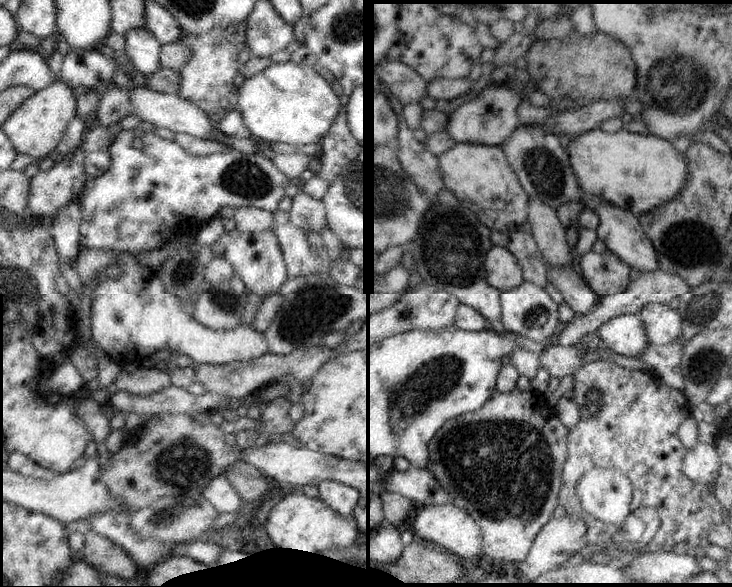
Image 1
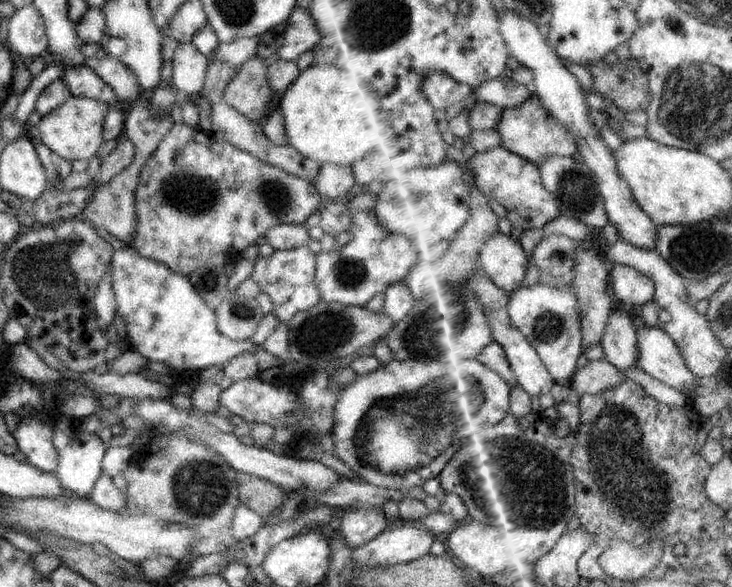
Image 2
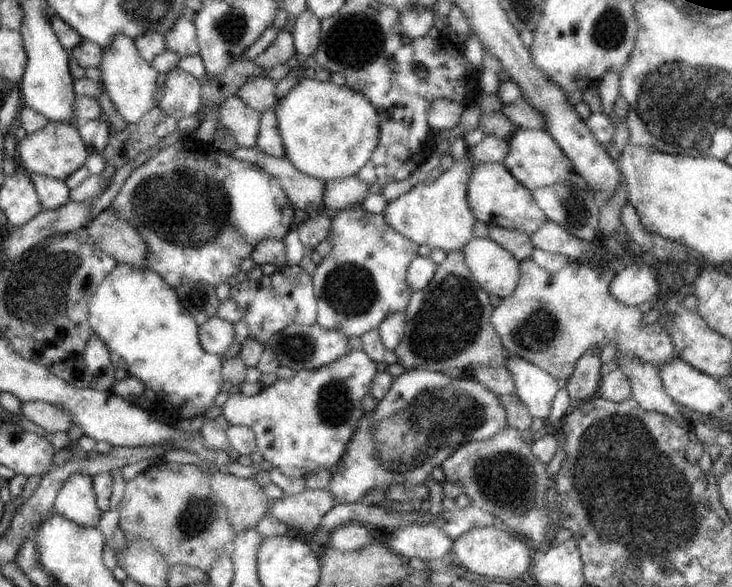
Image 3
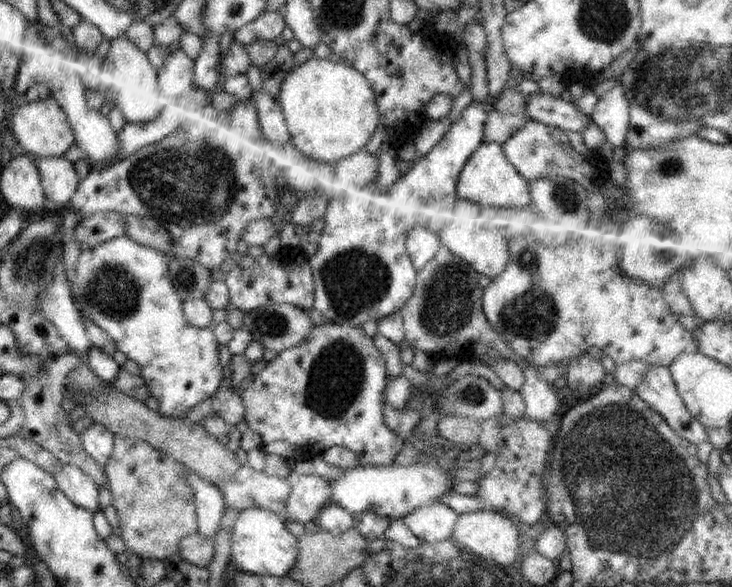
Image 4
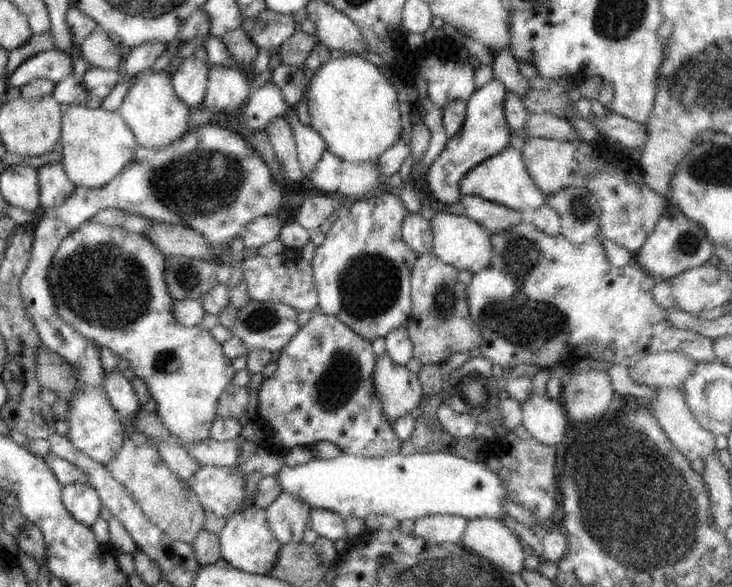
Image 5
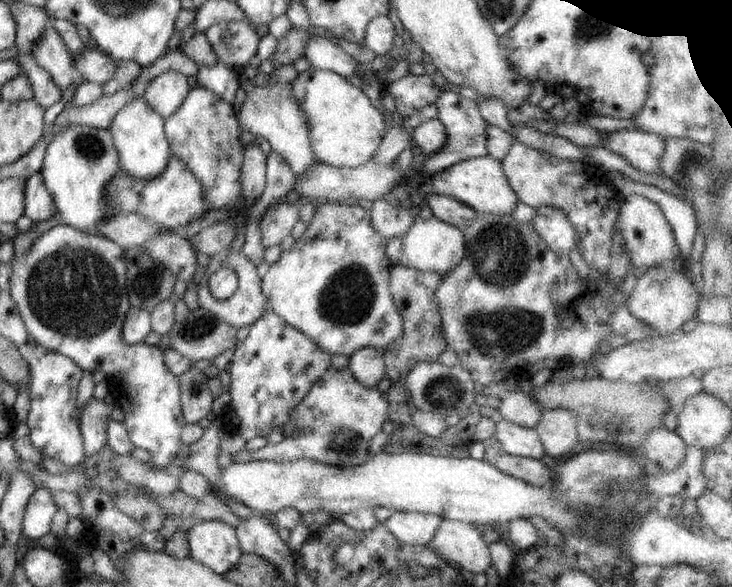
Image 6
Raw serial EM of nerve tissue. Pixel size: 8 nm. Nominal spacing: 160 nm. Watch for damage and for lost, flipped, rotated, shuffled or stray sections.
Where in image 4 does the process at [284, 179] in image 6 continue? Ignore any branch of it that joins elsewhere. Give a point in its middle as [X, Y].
[272, 124]

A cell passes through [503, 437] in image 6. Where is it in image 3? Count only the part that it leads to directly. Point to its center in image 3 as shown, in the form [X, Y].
[535, 388]

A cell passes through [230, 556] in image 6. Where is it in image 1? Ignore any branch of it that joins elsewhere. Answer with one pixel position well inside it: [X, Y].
[301, 526]

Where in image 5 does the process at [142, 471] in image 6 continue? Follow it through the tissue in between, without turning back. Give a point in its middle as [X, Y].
[221, 492]

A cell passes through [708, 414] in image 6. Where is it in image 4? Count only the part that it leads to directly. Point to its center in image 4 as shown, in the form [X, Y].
[713, 392]

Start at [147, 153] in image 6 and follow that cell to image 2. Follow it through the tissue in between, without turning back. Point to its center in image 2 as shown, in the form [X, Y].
[129, 20]

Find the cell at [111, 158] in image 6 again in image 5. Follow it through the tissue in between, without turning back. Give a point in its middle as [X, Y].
[97, 146]

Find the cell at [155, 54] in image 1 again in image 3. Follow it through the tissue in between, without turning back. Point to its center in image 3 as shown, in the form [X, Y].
[181, 98]

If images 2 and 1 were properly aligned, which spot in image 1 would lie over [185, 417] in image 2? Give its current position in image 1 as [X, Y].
[165, 414]

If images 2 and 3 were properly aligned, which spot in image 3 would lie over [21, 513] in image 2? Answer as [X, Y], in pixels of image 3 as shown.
[20, 537]

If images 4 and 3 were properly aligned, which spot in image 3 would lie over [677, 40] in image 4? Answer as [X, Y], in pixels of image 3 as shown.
[693, 59]

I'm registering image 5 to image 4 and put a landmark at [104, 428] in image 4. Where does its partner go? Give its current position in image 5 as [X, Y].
[102, 430]

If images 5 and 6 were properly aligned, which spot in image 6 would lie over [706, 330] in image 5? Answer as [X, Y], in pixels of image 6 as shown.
[675, 345]

